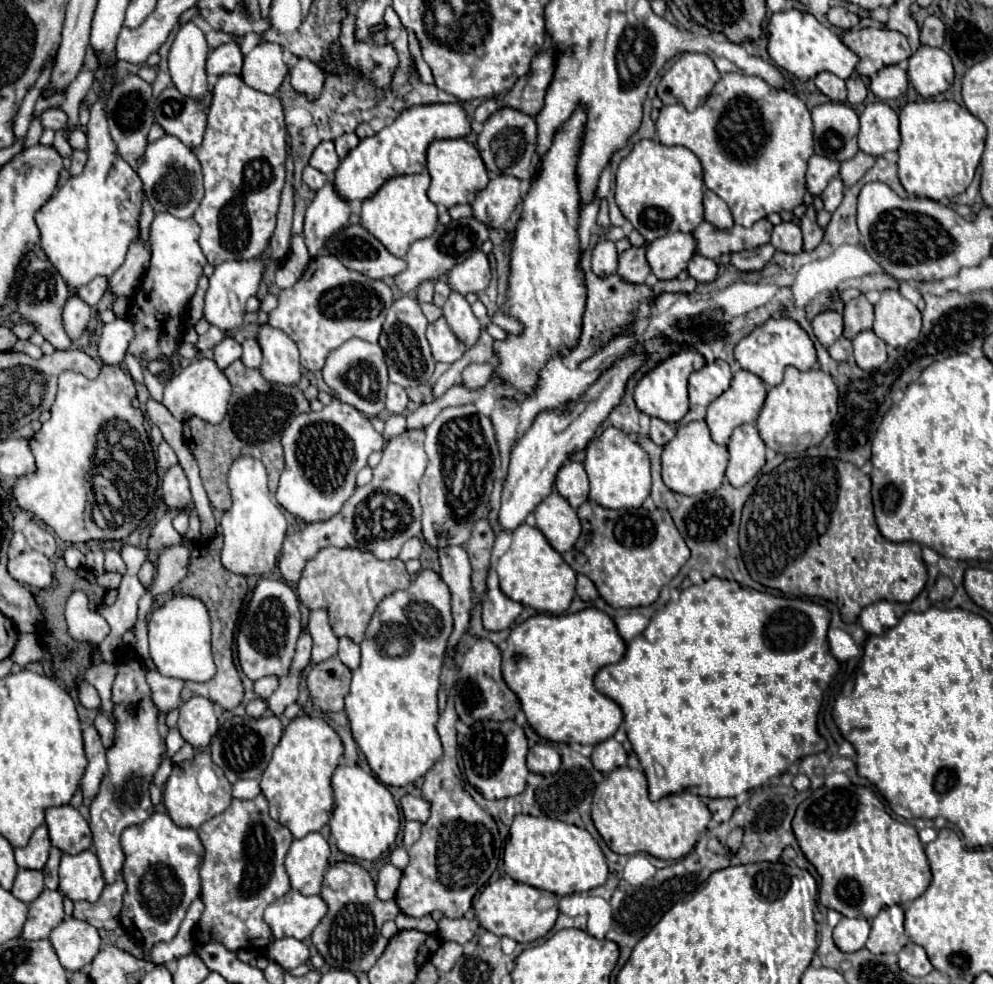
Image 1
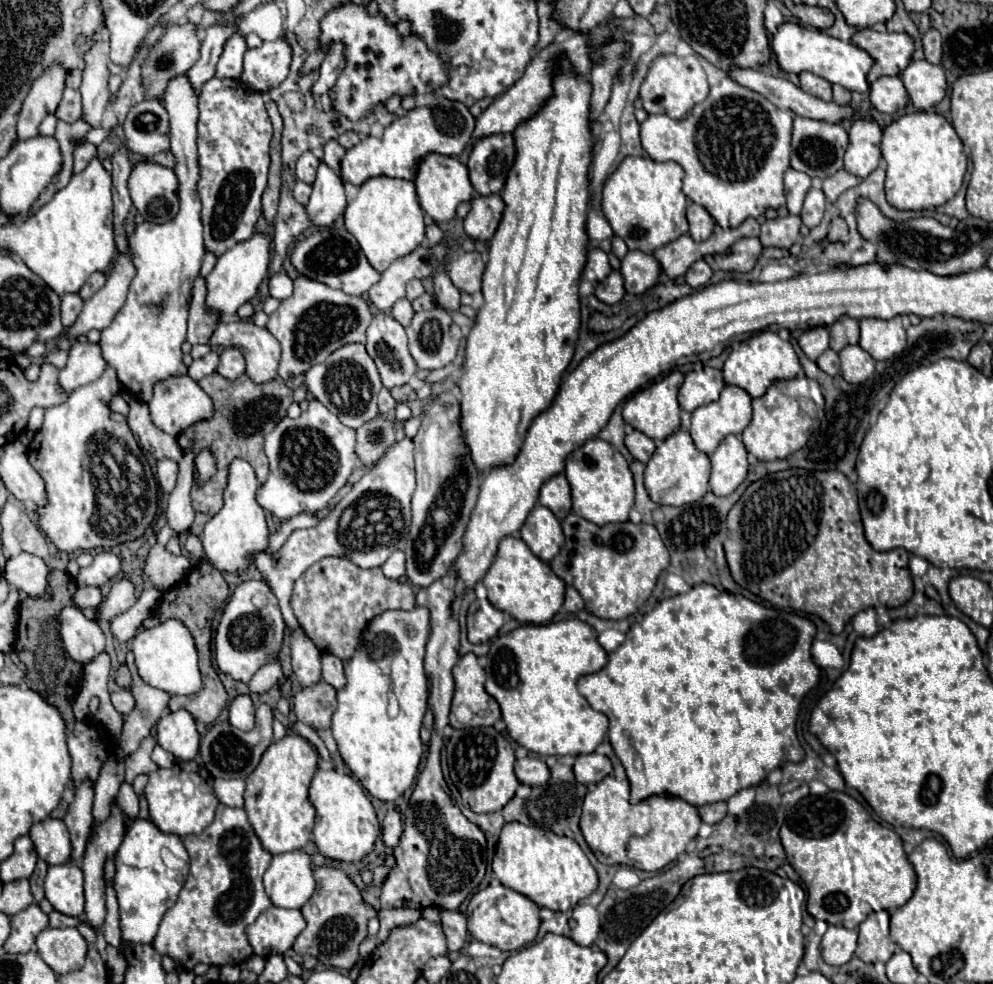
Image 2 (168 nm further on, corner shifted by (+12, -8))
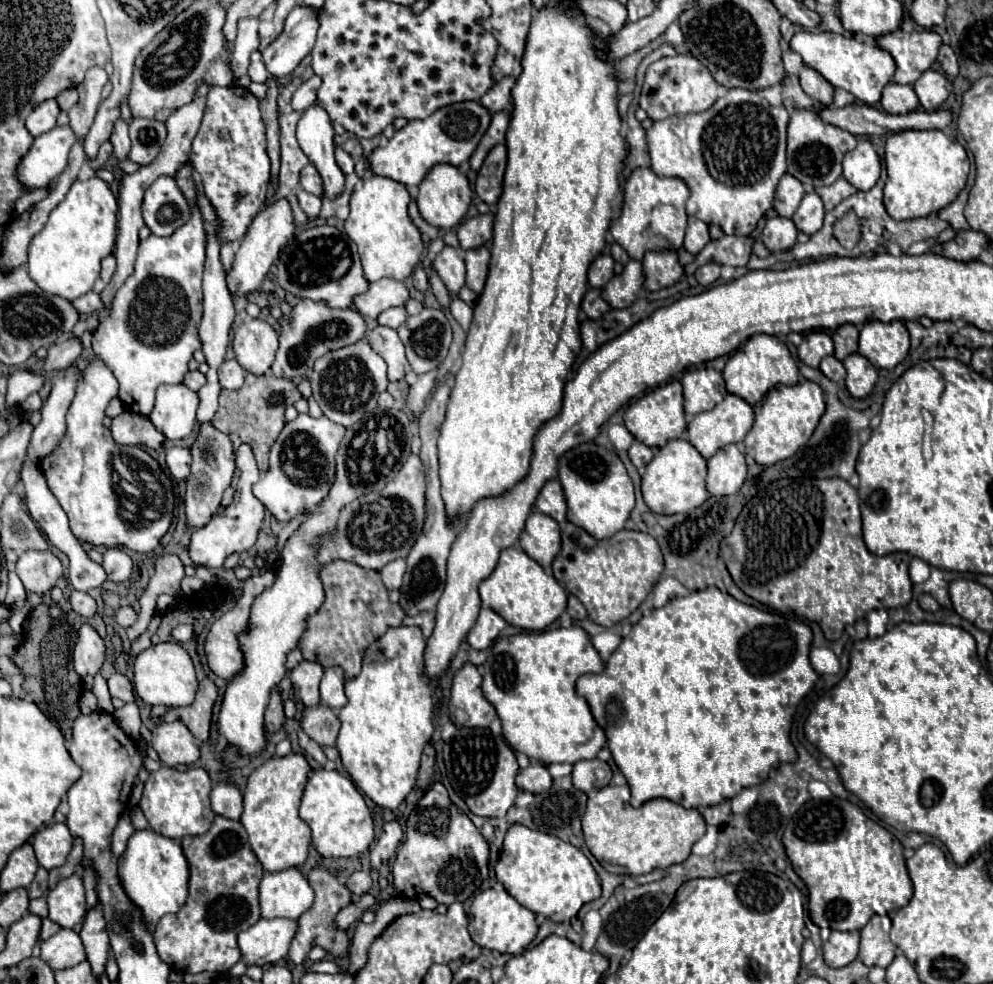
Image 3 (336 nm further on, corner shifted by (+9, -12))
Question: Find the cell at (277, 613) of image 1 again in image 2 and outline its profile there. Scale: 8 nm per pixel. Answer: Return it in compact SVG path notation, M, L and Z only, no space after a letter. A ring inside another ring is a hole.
M244 580L224 608L216 630L216 662L218 668L238 682L248 684L250 678L266 664L278 660L284 642L284 618L272 590L264 580Z

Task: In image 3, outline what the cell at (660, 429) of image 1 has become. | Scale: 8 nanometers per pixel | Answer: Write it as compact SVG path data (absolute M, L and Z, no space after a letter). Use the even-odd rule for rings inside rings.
M635 440L635 442L631 444L631 448L629 448L629 458L631 458L631 462L637 466L637 470L643 472L645 466L649 464L649 460L653 458L653 450L651 450L649 446L641 444L639 440Z

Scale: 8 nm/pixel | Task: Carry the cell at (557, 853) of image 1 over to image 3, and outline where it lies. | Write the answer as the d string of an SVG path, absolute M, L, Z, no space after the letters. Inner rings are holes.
M513 824L507 830L495 874L519 904L553 922L569 922L583 904L601 896L599 876L579 848L523 824Z

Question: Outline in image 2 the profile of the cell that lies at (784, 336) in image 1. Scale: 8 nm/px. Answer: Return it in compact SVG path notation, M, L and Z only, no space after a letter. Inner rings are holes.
M768 330L736 344L732 348L732 352L728 354L728 358L724 362L724 368L722 368L724 382L744 388L752 398L764 396L770 382L774 382L774 380L792 380L792 378L796 378L796 374L800 370L802 370L802 366L800 366L800 360L796 356L792 344L782 340L776 332L768 332Z

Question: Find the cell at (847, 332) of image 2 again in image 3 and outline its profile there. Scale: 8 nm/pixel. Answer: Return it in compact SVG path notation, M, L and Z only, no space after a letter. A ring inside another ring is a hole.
M853 324L839 326L839 328L833 332L831 338L833 338L833 344L835 344L835 358L837 358L837 360L843 360L843 358L847 358L849 354L857 352L859 330L857 330Z

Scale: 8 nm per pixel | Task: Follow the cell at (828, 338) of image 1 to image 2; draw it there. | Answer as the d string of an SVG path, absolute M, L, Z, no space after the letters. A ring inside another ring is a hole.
M824 326L810 328L798 338L798 344L810 360L816 360L824 350L828 350L828 330Z

